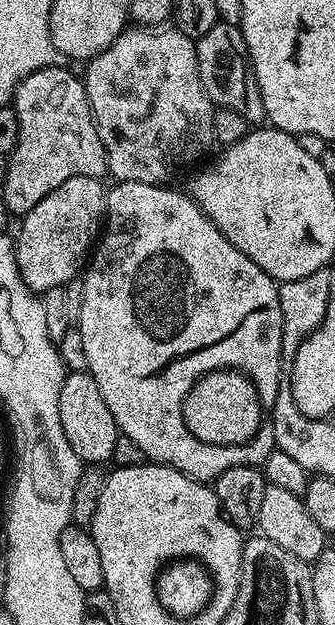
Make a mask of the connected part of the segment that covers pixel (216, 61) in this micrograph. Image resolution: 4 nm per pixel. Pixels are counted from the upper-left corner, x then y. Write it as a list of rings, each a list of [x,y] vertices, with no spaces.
[[[218,21],[215,29],[203,33],[203,37],[199,37],[195,42],[199,81],[203,81],[203,89],[214,108],[231,109],[242,115],[250,125],[264,124],[265,110],[261,104],[261,94],[253,76],[253,68],[249,66],[249,50],[241,28]]]

